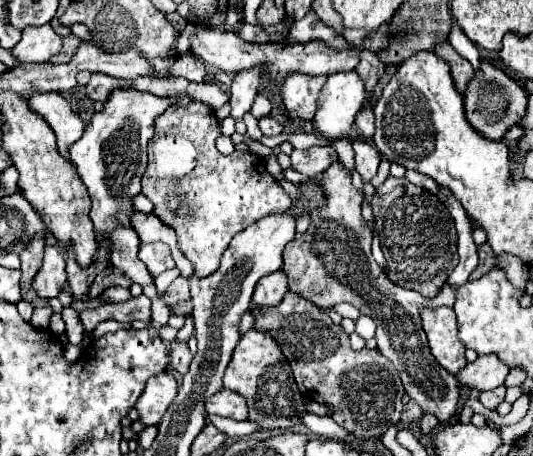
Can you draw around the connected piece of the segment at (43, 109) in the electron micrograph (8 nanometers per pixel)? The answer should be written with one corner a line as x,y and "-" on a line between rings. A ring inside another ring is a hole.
37,92
29,96
27,104
29,108
33,108
33,112
41,114
49,122
57,136
59,152
69,158
69,146
73,144
73,140
79,140
85,130
83,120
77,116
71,104
59,92

